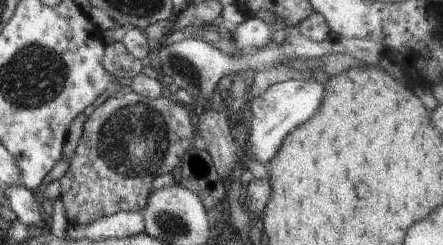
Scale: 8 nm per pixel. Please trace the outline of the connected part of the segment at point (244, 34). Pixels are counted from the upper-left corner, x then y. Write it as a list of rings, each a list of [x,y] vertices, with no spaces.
[[[248,16],[242,24],[236,26],[236,30],[232,32],[232,40],[234,40],[234,46],[239,49],[260,49],[272,43],[272,35],[280,28],[284,29],[284,26],[280,25],[278,21],[268,25],[260,18]]]

